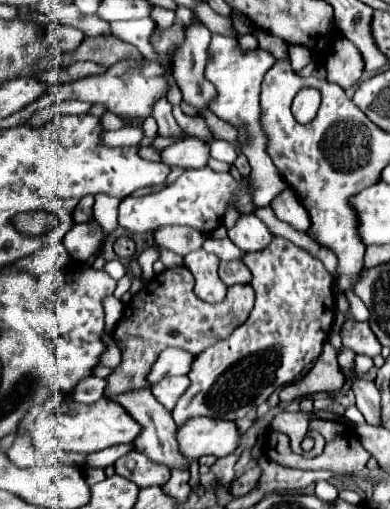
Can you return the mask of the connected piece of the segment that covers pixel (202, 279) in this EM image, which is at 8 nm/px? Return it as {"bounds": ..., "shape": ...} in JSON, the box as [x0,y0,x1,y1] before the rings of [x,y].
{"bounds":[185,249,227,303],"shape":[[[199,249],[199,251],[189,253],[185,257],[185,267],[193,273],[193,277],[195,277],[195,293],[203,301],[217,303],[217,301],[225,299],[227,285],[217,275],[219,257]]]}

